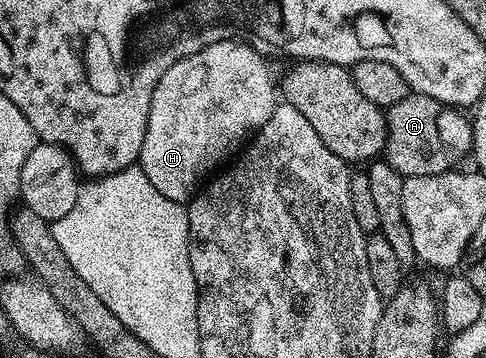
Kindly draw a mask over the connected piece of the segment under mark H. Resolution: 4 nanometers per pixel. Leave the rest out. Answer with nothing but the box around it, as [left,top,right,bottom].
[140,39,278,202]

